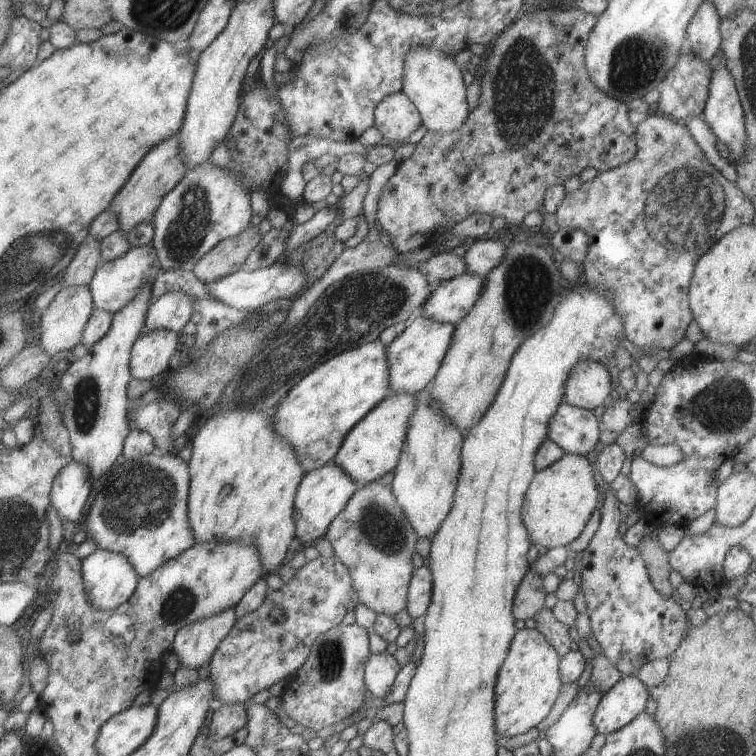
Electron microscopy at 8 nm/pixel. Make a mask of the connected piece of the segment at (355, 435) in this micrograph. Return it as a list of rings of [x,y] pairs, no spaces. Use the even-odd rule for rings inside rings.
[[[391,392],[372,406],[359,422],[356,422],[340,442],[333,464],[337,465],[353,482],[377,481],[397,464],[404,446],[408,420],[414,411],[416,397],[407,393]]]

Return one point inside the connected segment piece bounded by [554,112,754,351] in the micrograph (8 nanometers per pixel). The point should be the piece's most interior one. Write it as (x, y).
(647, 221)

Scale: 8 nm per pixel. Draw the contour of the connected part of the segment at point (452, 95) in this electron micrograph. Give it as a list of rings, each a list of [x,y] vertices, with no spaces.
[[[415,45],[404,56],[401,91],[419,111],[421,124],[434,133],[449,133],[455,130],[470,111],[467,102],[467,88],[461,79],[462,69],[453,61],[453,56]]]

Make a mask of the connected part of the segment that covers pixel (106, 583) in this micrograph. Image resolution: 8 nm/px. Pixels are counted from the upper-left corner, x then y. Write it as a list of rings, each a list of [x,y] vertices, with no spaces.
[[[97,548],[81,559],[80,575],[88,602],[95,610],[100,611],[117,608],[121,603],[129,600],[139,578],[123,555]]]

